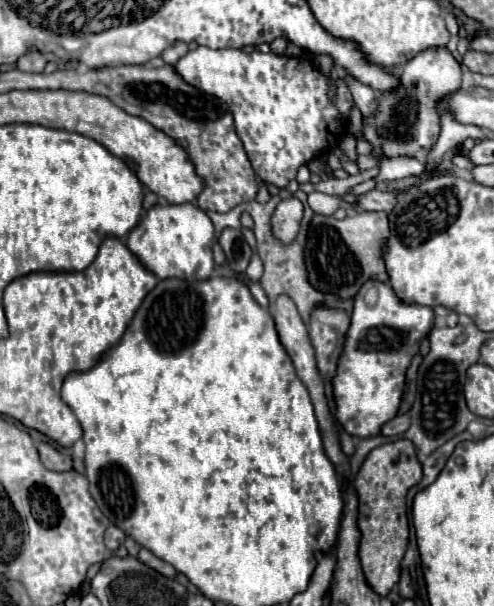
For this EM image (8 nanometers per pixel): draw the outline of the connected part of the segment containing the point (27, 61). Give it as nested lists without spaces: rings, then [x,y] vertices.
[[[40,52],[24,54],[22,58],[18,59],[16,66],[22,72],[42,72],[44,70],[44,56]]]

